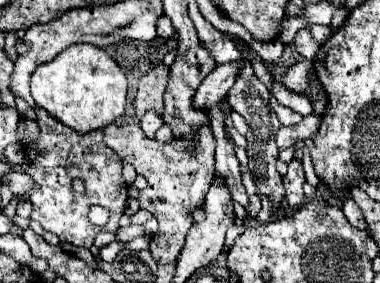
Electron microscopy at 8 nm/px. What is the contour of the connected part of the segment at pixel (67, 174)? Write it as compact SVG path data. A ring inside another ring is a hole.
M37 108L37 122L41 134L33 144L25 146L25 162L21 164L25 172L35 180L35 188L33 192L29 192L29 200L33 204L31 218L37 220L43 230L59 236L59 240L91 248L93 238L101 230L119 228L119 218L125 212L129 194L127 184L121 176L121 158L103 142L101 128L87 134L79 134L41 108ZM73 178L81 178L85 182L83 194L73 192ZM93 204L99 204L109 210L109 222L103 228L91 224L87 218L87 212Z

